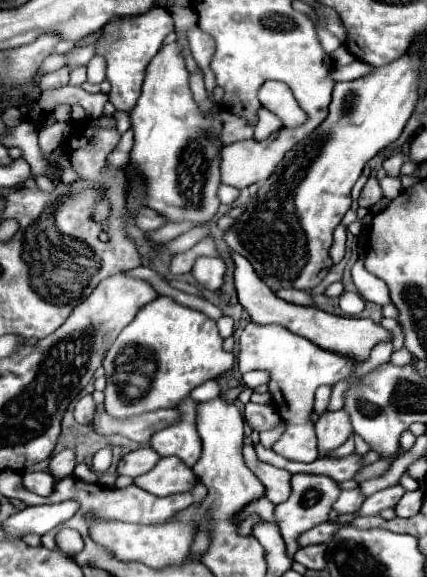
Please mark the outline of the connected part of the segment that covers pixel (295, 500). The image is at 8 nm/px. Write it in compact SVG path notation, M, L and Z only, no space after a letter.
M294 474L292 480L292 494L286 502L278 504L274 508L274 518L276 518L276 524L280 528L280 534L284 538L284 544L286 544L286 554L288 558L292 558L294 554L294 540L298 540L298 536L322 522L328 520L328 514L332 510L332 504L336 502L338 494L340 494L340 488L338 484L328 478L328 476L316 476L316 474Z

